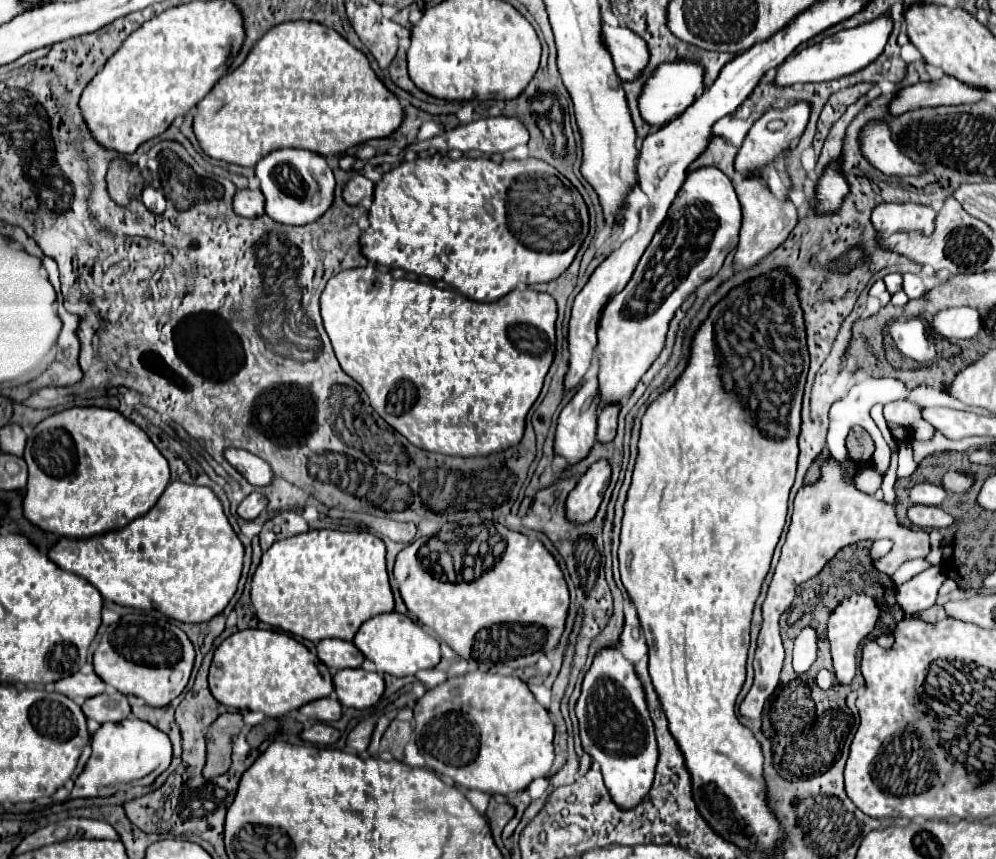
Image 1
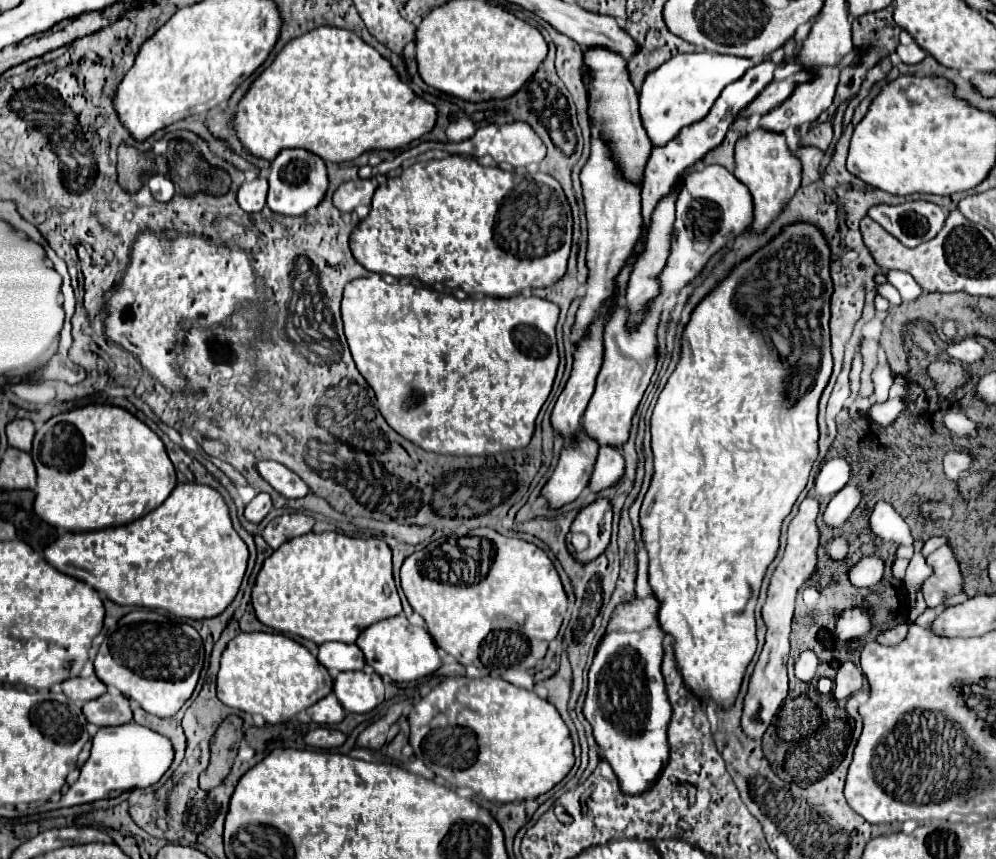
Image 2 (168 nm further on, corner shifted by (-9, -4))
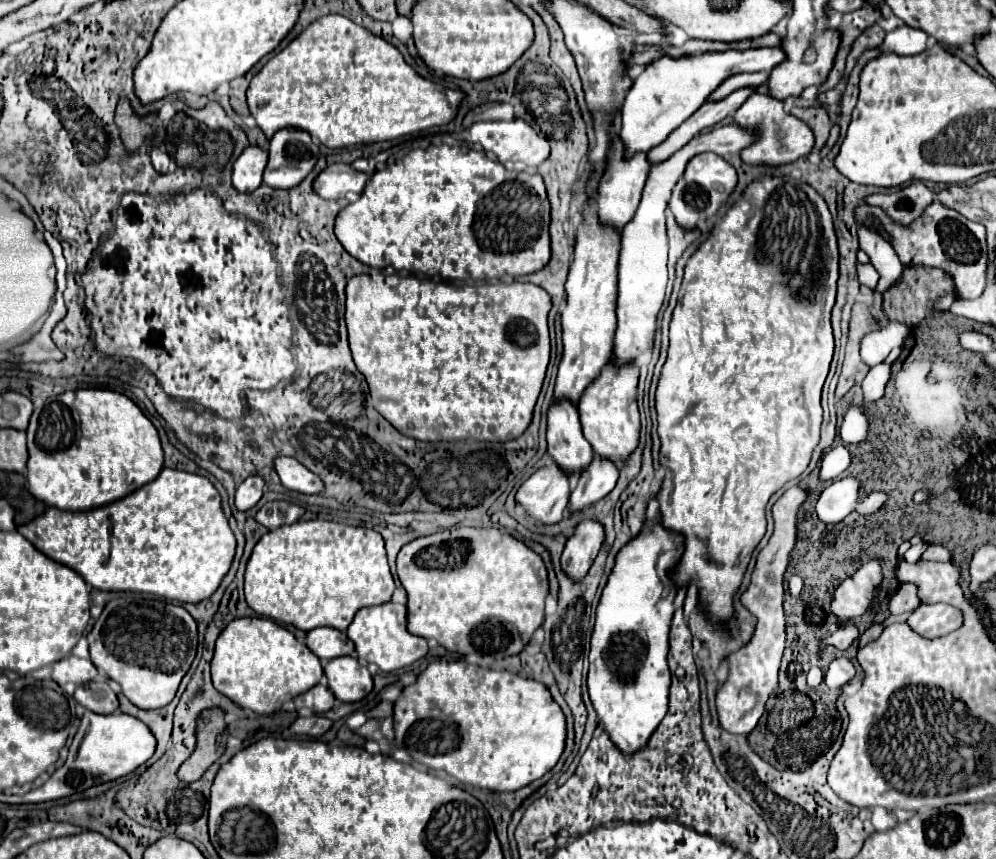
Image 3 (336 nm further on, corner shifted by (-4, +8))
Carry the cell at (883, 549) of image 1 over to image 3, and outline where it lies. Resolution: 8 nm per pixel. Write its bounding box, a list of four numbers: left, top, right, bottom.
[904,541,928,563]

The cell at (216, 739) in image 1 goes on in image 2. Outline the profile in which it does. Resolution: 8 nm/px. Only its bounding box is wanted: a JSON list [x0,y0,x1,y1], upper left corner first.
[199,716,243,792]

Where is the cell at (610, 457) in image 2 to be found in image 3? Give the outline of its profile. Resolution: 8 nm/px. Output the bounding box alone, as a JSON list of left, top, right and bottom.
[568,456,618,514]

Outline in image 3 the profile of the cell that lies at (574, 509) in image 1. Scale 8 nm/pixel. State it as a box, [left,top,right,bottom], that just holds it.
[560,520,604,582]

